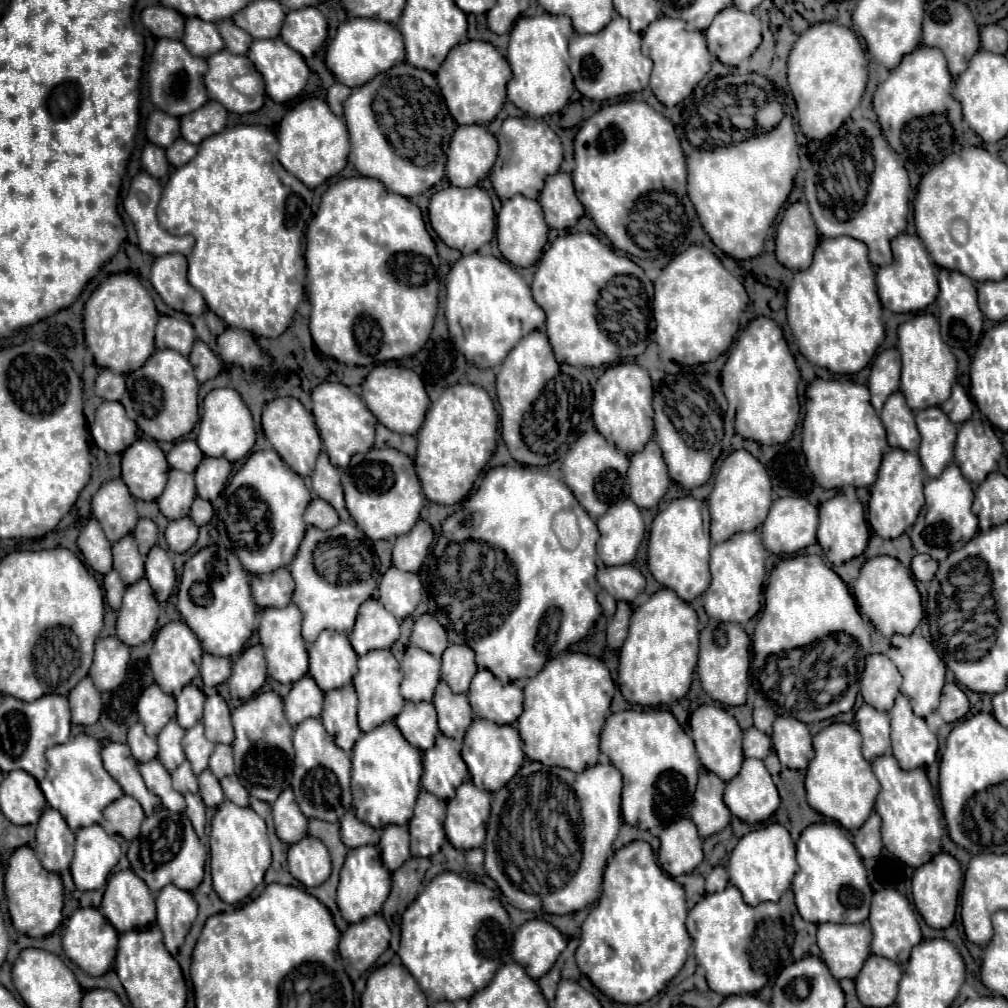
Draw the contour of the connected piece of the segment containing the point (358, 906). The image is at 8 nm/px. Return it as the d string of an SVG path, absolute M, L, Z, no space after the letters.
M360 846L350 850L340 872L338 898L336 898L344 920L354 924L360 922L362 918L368 918L370 914L380 914L388 894L390 894L390 870L382 866L380 850L376 846Z

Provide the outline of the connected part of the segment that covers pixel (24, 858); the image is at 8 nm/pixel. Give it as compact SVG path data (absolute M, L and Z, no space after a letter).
M30 846L18 848L10 856L10 864L4 878L4 890L8 898L8 910L14 928L30 938L44 938L52 934L64 919L64 890L62 880L58 874L48 872L36 858Z

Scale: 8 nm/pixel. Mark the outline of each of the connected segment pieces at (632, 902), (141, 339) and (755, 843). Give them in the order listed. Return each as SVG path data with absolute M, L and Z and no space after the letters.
M630 842L622 846L606 864L602 894L598 904L590 910L582 924L582 944L576 950L576 962L582 974L586 974L594 986L622 1004L642 1004L656 996L666 984L680 972L688 958L688 948L692 938L686 930L688 906L684 898L684 888L656 864L654 850L648 842Z
M128 272L112 274L100 284L84 306L84 338L100 368L114 370L114 374L128 374L138 370L154 352L154 328L158 312L142 282Z
M770 824L766 828L752 830L746 836L742 836L736 848L732 850L732 856L728 862L730 884L734 884L742 892L744 902L750 906L758 906L760 902L766 902L766 900L778 902L780 896L790 888L792 878L798 870L794 852L796 852L794 840L790 838L784 826Z

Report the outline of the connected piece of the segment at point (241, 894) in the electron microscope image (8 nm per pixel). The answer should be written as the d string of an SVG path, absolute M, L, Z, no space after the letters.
M224 800L212 818L210 834L210 868L216 894L228 904L242 902L264 880L270 860L272 854L264 820L252 808L240 808Z

